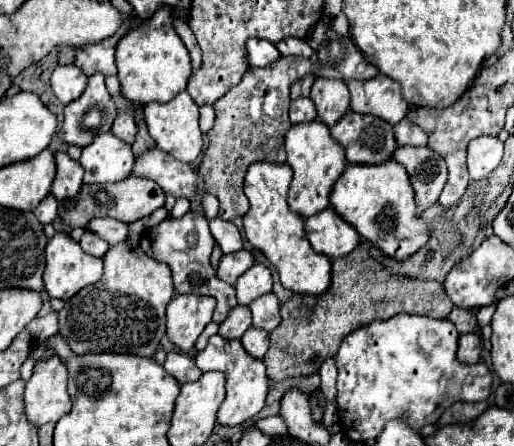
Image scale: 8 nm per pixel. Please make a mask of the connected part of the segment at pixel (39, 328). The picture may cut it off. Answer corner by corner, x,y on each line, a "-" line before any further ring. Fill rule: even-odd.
50,312
46,316
38,316
32,320
26,330
36,338
36,340
46,340
48,336
58,332
58,312

